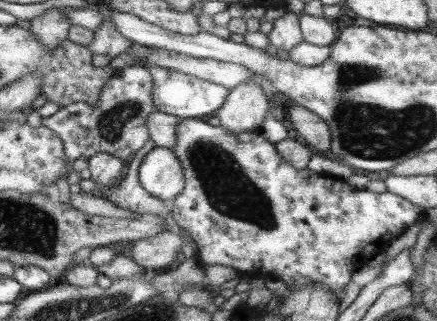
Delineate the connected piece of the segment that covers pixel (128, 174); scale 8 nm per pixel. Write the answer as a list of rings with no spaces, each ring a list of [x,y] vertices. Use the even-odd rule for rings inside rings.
[[[149,139],[145,142],[145,146],[138,152],[135,152],[127,165],[125,166],[123,182],[116,185],[113,188],[106,188],[101,196],[105,196],[112,203],[115,203],[119,208],[124,208],[128,211],[136,212],[139,215],[142,214],[156,214],[161,218],[172,219],[172,201],[162,201],[157,197],[151,196],[142,186],[139,184],[138,168],[143,161],[143,156],[147,155],[147,152],[156,148],[155,142],[151,142]]]

